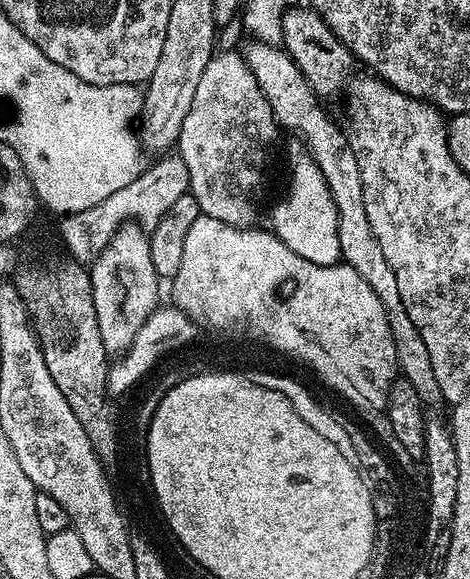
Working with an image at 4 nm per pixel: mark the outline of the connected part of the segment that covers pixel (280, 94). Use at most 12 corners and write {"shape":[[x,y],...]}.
{"shape":[[283,47],[242,48],[277,125],[293,128],[338,212],[341,261],[382,301],[423,405],[441,403],[430,354],[362,202],[347,131]]}

